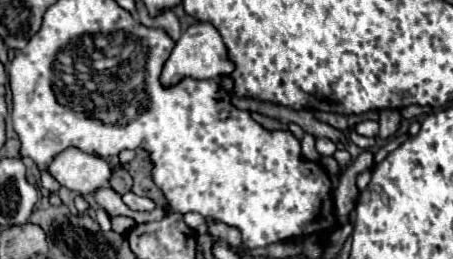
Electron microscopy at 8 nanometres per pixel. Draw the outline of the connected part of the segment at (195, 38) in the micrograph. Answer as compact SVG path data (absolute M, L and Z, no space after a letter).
M195 23L175 43L175 47L171 51L171 57L163 65L163 73L161 73L159 81L167 89L167 87L173 87L175 83L179 83L179 79L183 79L183 77L215 79L217 81L219 77L229 75L231 71L233 71L233 63L229 61L227 47L225 47L221 35L217 33L217 29L211 23Z

